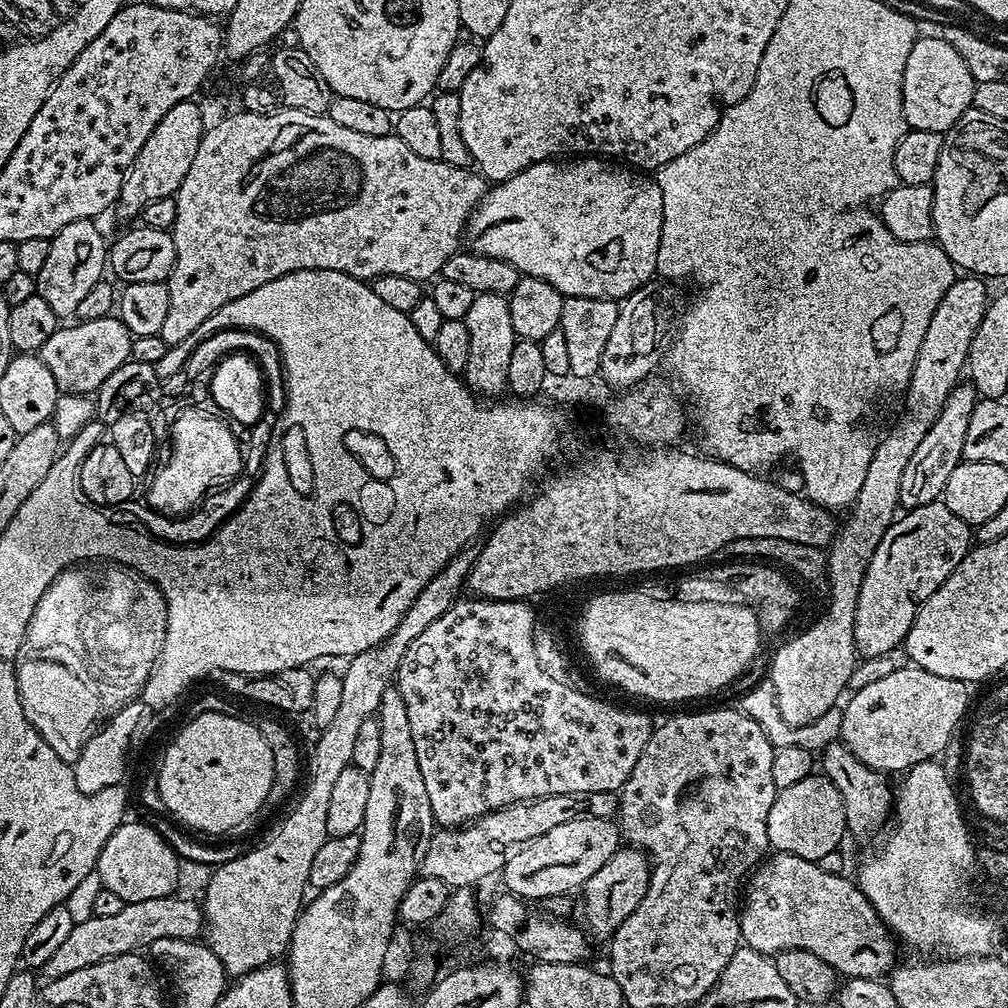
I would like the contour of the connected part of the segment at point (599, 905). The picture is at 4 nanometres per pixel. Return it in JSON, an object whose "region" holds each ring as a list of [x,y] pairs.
{"region":[[[621,846],[614,854],[610,854],[610,859],[603,864],[602,870],[596,871],[582,889],[582,895],[584,895],[583,927],[593,937],[611,937],[612,933],[618,930],[618,926],[622,926],[622,922],[630,918],[634,910],[638,910],[638,902],[646,898],[651,873],[652,866],[648,853],[641,849]]]}

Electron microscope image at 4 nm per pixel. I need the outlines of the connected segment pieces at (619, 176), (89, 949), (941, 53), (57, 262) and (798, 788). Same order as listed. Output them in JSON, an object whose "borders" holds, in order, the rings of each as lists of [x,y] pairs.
{"borders":[[[[591,154],[583,158],[553,158],[530,165],[526,170],[514,174],[508,180],[493,183],[480,199],[480,204],[472,211],[466,229],[469,237],[476,236],[470,244],[471,251],[482,252],[490,258],[502,258],[502,262],[510,262],[519,272],[526,276],[543,276],[550,286],[561,290],[604,290],[600,288],[624,288],[631,290],[645,287],[651,276],[657,275],[658,242],[662,238],[662,190],[651,175],[639,171],[629,171],[627,167],[605,162]]],[[[180,894],[125,904],[120,913],[114,916],[107,918],[91,916],[86,921],[75,924],[69,936],[62,942],[61,948],[40,967],[38,972],[45,981],[66,978],[66,974],[74,974],[74,970],[86,970],[86,966],[94,966],[112,956],[147,949],[154,942],[158,942],[158,938],[195,940],[205,928],[203,907],[197,901],[195,904],[192,900],[183,900]]],[[[935,34],[921,35],[914,46],[910,46],[910,58],[906,58],[902,74],[905,125],[909,129],[930,130],[941,134],[949,132],[954,122],[958,122],[958,118],[962,118],[962,114],[972,107],[976,85],[966,62],[962,62],[962,54],[958,54],[950,42],[942,42],[942,38]]],[[[79,220],[70,222],[70,226],[62,226],[50,240],[50,254],[35,277],[36,295],[46,298],[50,310],[54,310],[58,318],[75,317],[82,297],[105,275],[108,248],[103,234],[94,225],[92,220]]],[[[813,774],[802,778],[802,782],[794,786],[777,791],[768,819],[768,843],[776,852],[820,862],[826,854],[841,847],[840,839],[843,836],[846,836],[846,825],[842,794],[838,794],[827,776]]]]}

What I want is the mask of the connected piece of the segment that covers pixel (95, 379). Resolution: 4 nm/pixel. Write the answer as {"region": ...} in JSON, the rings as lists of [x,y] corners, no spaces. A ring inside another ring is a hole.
{"region":[[[115,315],[69,324],[72,324],[69,328],[57,327],[38,355],[46,366],[50,366],[50,374],[54,374],[54,382],[60,387],[61,393],[74,396],[95,393],[104,385],[106,378],[114,374],[114,370],[128,363],[133,335]]]}

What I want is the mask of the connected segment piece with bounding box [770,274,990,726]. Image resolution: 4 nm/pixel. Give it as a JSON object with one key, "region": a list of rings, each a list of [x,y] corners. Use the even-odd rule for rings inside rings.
{"region":[[[964,274],[953,282],[946,294],[942,294],[942,302],[938,302],[938,310],[934,310],[934,318],[930,318],[930,326],[926,326],[922,346],[918,346],[918,354],[914,358],[912,376],[903,393],[904,413],[888,437],[877,443],[870,458],[870,470],[866,470],[866,478],[862,482],[862,490],[858,490],[856,500],[847,513],[849,516],[844,524],[842,520],[827,549],[828,609],[809,628],[802,629],[793,640],[786,641],[772,656],[770,679],[778,714],[782,714],[790,726],[806,726],[814,722],[814,718],[822,718],[822,714],[837,707],[836,699],[845,695],[850,676],[858,663],[854,614],[864,572],[878,542],[882,542],[882,534],[886,534],[892,521],[897,519],[903,470],[942,410],[950,390],[961,383],[974,330],[978,330],[978,322],[982,322],[982,314],[986,314],[990,299],[990,291],[984,284],[987,283],[981,277]]]}

